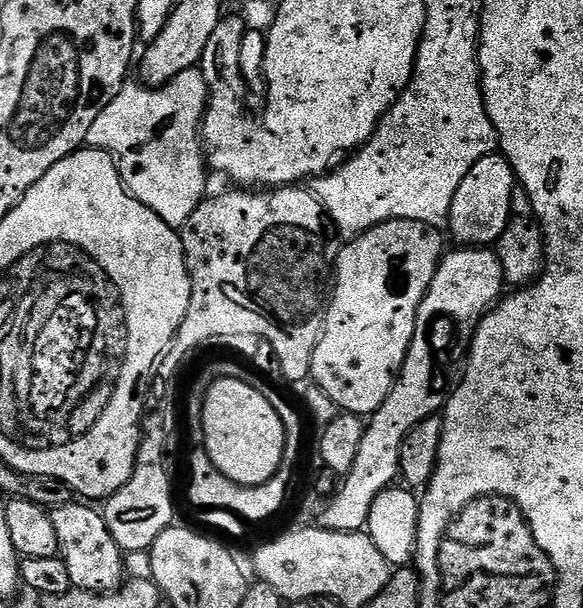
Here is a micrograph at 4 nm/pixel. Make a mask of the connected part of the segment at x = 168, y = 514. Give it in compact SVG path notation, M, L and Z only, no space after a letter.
M144 461L132 472L122 489L108 496L102 514L121 551L148 551L160 534L173 526L176 503L172 500L172 485L173 480L160 468L159 462Z

